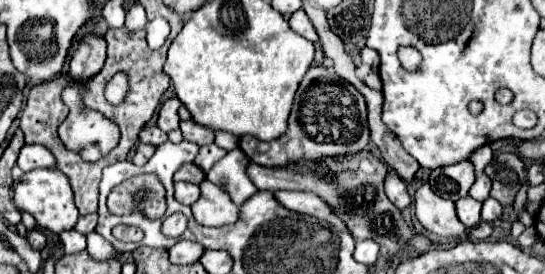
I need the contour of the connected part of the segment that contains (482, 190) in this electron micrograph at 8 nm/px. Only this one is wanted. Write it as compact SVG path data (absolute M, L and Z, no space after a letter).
M480 174L474 182L474 186L470 188L470 196L476 198L476 200L484 200L490 196L490 188L492 188L492 180L486 176L486 174Z

